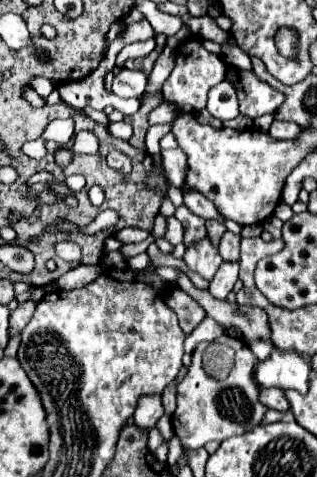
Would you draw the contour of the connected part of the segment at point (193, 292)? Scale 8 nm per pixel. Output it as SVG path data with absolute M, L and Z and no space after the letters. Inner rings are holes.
M177 269L177 273L179 273L177 285L205 309L207 317L213 317L223 327L239 329L245 341L253 341L253 339L269 341L269 323L267 323L265 311L261 311L259 307L217 301L215 297L209 295L209 291L195 289L189 277L181 269Z

